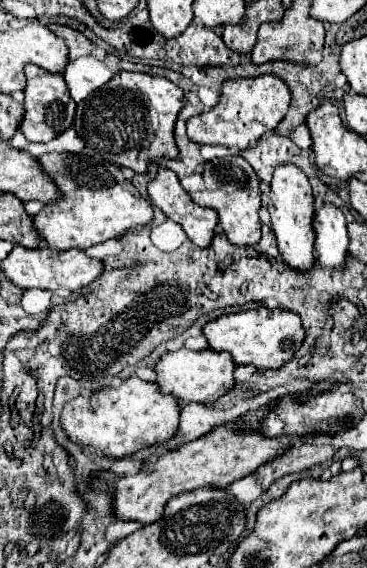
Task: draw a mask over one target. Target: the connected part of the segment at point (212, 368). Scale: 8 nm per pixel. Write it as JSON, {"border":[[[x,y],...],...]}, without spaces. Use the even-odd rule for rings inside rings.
{"border":[[[182,348],[160,356],[160,360],[156,362],[156,376],[158,376],[156,382],[162,394],[170,394],[178,398],[182,404],[190,404],[190,402],[210,404],[234,386],[234,376],[232,376],[234,368],[236,364],[228,352],[214,352],[210,348],[202,352],[190,352]]]}

